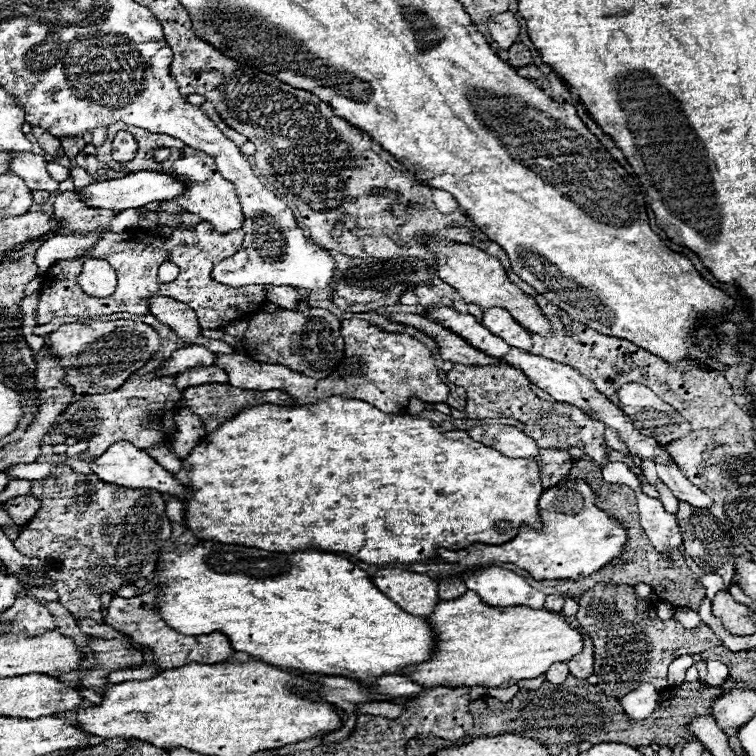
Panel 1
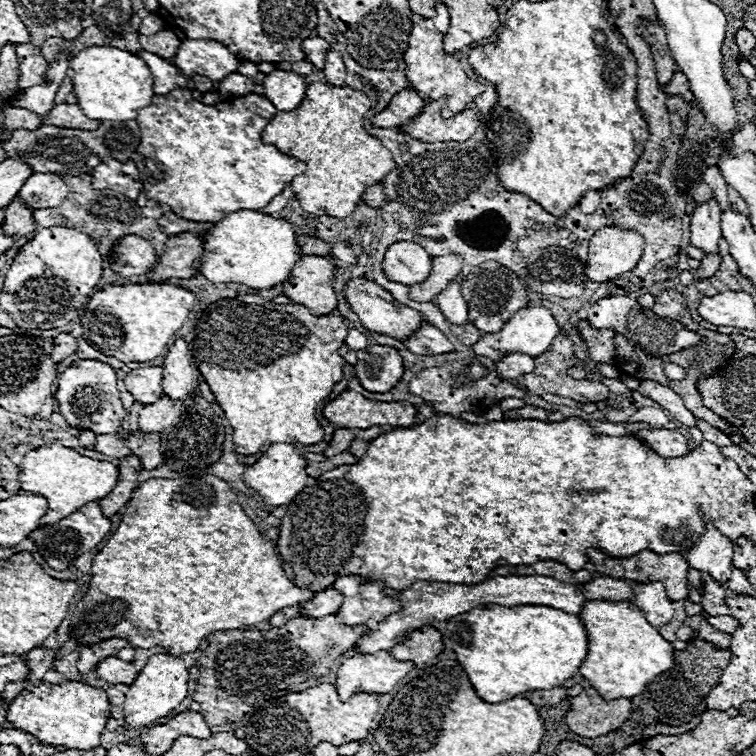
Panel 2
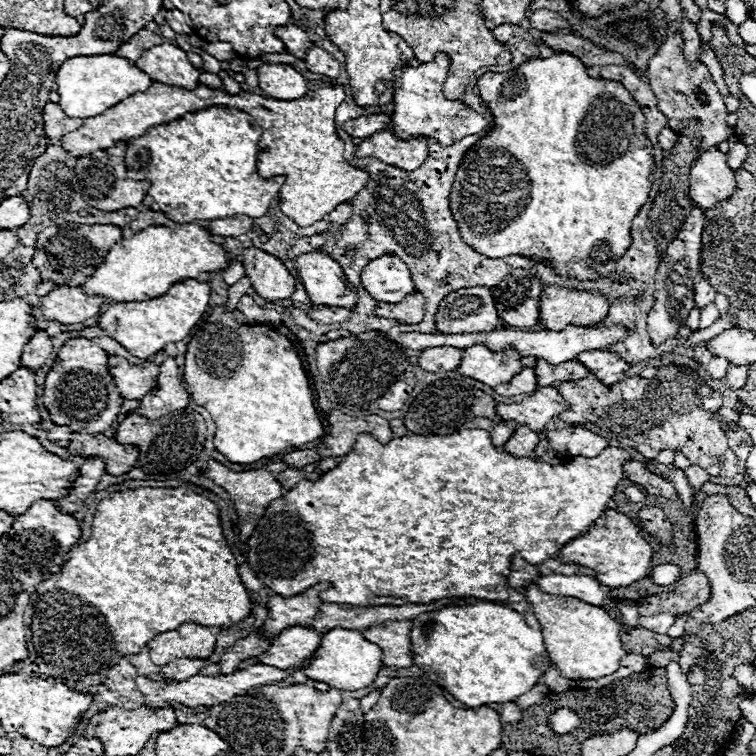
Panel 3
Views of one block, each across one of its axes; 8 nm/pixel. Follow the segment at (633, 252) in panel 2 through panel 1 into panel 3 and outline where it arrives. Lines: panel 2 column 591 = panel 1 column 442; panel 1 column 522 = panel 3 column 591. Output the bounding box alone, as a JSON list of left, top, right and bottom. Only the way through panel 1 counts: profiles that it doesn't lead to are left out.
[540,286,610,332]

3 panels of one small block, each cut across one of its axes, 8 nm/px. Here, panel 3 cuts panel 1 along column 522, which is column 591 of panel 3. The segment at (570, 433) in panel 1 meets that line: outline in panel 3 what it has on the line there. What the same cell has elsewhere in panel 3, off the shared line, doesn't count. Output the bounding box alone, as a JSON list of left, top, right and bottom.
[558,366,738,478]

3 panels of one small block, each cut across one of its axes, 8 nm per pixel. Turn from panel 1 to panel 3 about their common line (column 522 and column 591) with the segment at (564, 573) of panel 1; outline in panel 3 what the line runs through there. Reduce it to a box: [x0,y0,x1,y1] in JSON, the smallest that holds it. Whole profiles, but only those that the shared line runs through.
[556,508,654,588]

